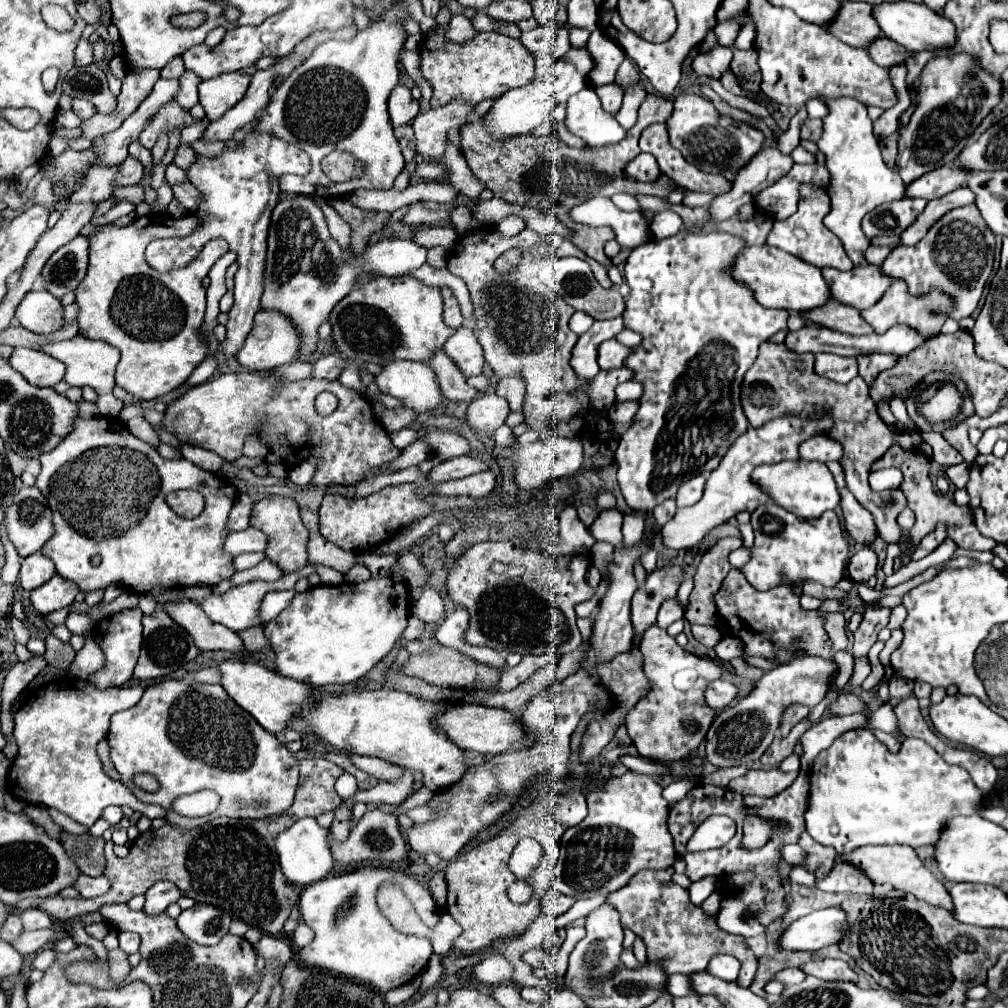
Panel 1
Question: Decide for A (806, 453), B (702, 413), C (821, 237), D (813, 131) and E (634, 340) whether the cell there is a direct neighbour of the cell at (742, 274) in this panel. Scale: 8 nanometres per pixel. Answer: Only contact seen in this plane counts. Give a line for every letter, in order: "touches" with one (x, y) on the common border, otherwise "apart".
A: apart
B: touches (747, 287)
C: touches (793, 255)
D: apart
E: apart

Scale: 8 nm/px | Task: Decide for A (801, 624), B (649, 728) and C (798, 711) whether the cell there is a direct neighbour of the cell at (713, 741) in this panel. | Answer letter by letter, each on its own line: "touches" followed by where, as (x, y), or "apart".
A: touches (806, 657)
B: touches (709, 726)
C: touches (786, 708)

